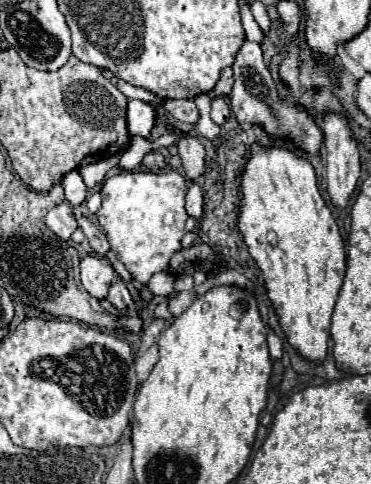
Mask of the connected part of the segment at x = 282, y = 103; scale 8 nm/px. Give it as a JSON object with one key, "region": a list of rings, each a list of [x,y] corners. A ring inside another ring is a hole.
{"region":[[[257,42],[243,44],[243,48],[239,50],[239,54],[235,58],[233,72],[235,72],[235,84],[233,84],[233,92],[229,94],[229,102],[231,102],[231,110],[239,124],[245,124],[245,122],[259,124],[269,134],[269,138],[291,140],[295,144],[295,148],[299,148],[307,154],[321,156],[321,148],[323,148],[321,126],[317,126],[315,116],[307,108],[303,108],[297,102],[279,98],[271,72],[263,62],[261,46]]]}

